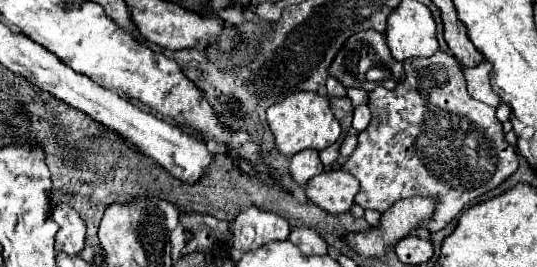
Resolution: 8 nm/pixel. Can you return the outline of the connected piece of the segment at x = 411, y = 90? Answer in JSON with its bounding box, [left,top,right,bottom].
[342,51,518,231]

